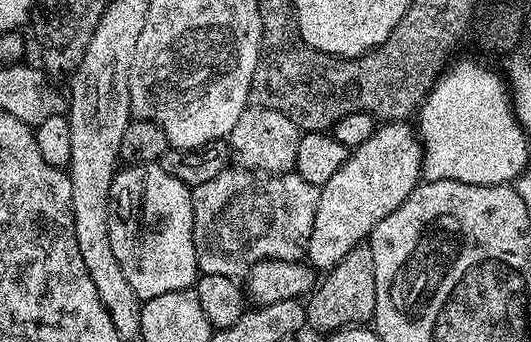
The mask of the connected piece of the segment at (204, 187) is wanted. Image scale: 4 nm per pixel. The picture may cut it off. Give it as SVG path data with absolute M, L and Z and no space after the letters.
M230 167L224 169L215 179L210 179L208 183L192 186L191 189L191 211L193 212L193 242L195 243L195 263L202 274L223 275L234 279L241 279L248 274L254 265L260 261L301 261L305 246L311 239L311 227L315 227L315 211L319 207L318 186L307 183L296 171L282 173L280 175L258 175L256 172L240 167Z

